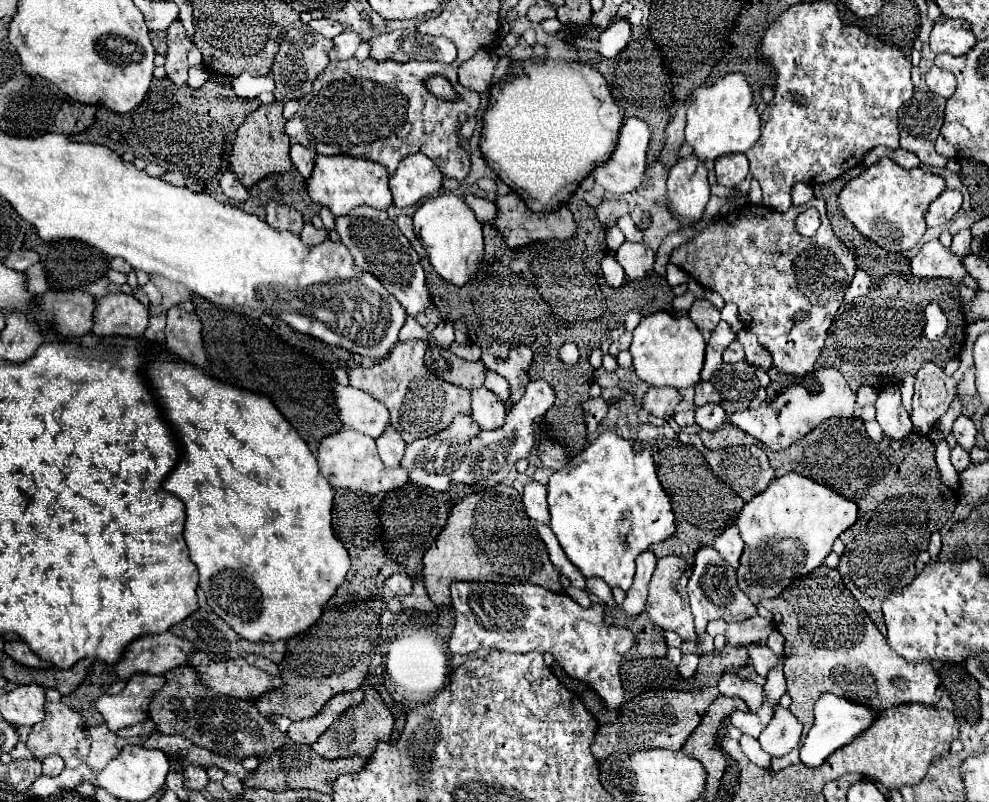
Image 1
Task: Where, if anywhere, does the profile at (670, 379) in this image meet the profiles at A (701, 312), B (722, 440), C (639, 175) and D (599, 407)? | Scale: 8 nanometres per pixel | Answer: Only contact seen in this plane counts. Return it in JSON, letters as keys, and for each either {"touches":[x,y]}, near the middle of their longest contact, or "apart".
{"A":{"touches":[695,324]},"B":"apart","C":"apart","D":"apart"}

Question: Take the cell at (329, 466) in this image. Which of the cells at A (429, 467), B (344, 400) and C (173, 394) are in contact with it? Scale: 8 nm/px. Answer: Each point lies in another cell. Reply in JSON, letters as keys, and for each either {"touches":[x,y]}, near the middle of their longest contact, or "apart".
{"A":{"touches":[406,471]},"B":{"touches":[360,432]},"C":{"touches":[323,474]}}

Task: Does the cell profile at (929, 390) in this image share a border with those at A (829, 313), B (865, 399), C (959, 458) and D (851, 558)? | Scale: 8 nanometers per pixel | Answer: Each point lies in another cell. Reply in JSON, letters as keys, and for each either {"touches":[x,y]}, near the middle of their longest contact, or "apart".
{"A":"apart","B":"apart","C":"apart","D":{"touches":[918,434]}}

